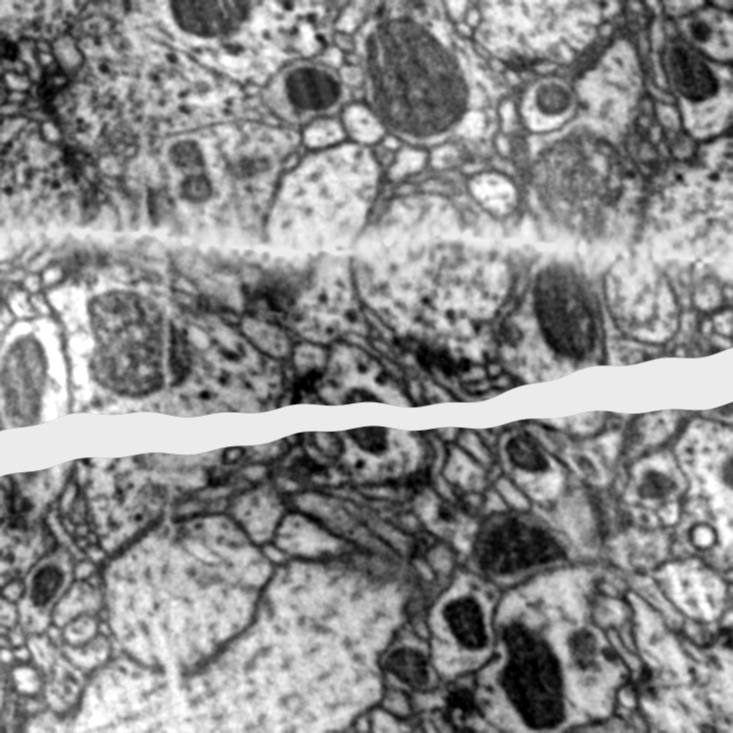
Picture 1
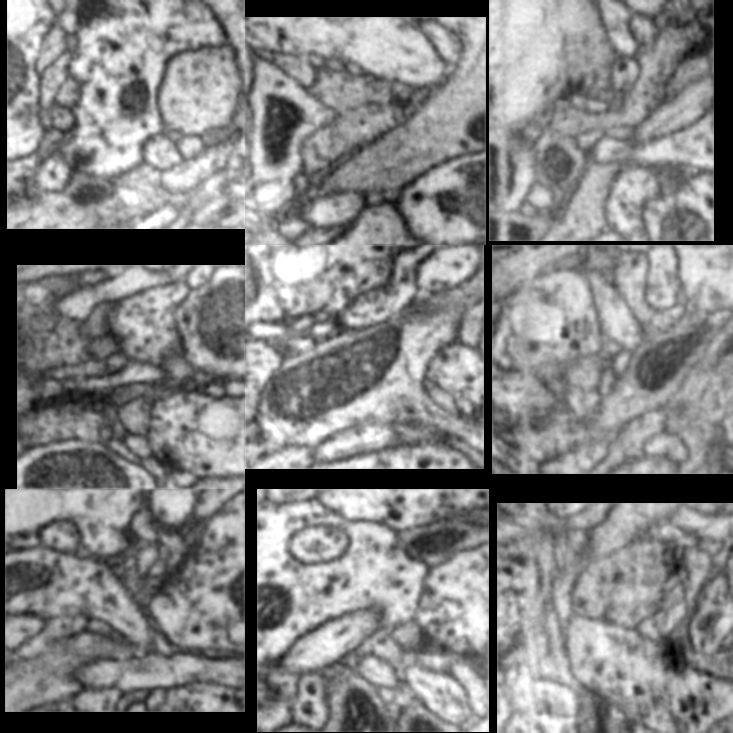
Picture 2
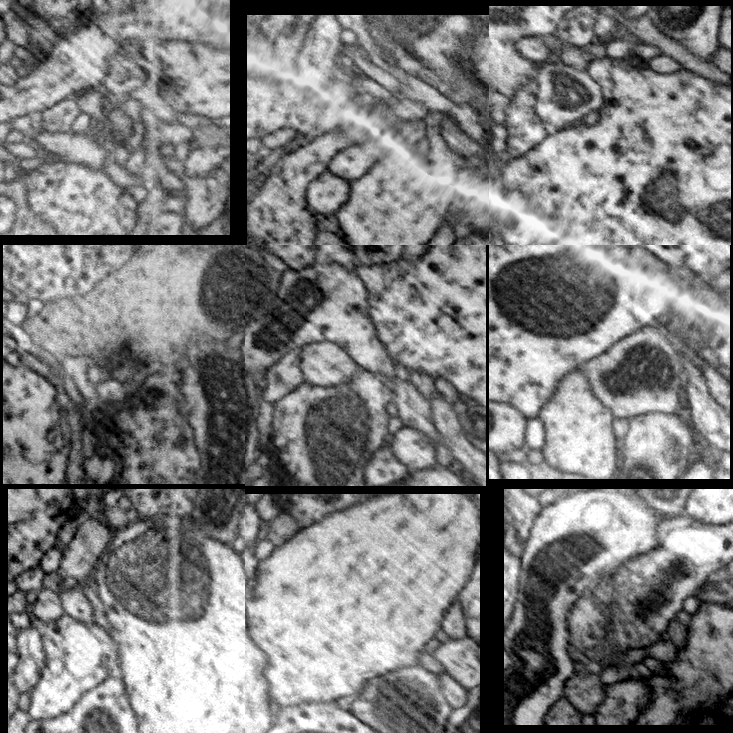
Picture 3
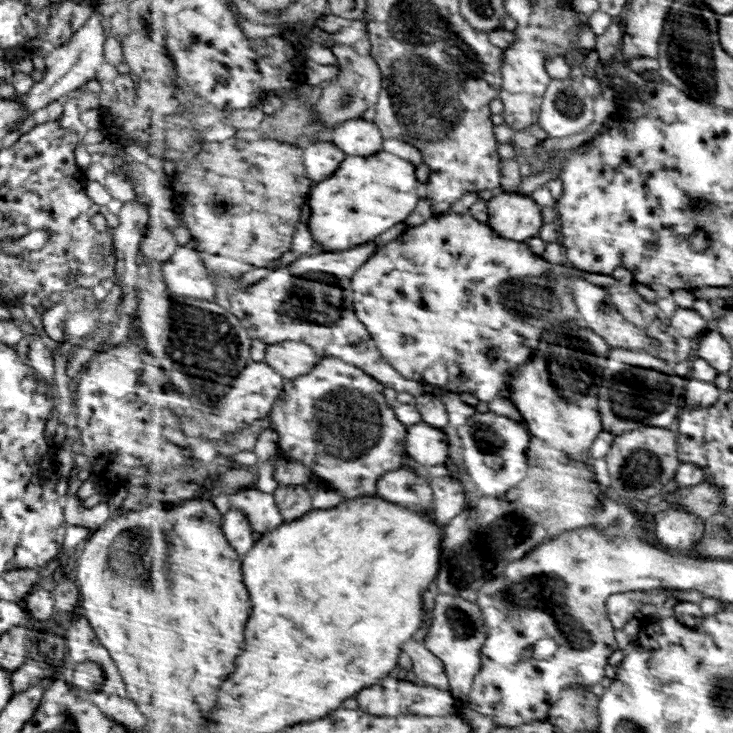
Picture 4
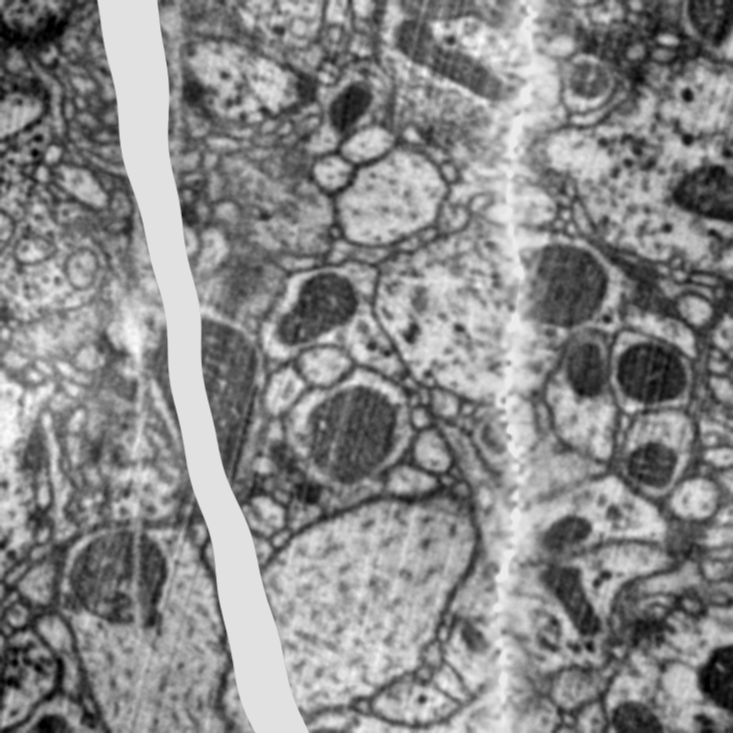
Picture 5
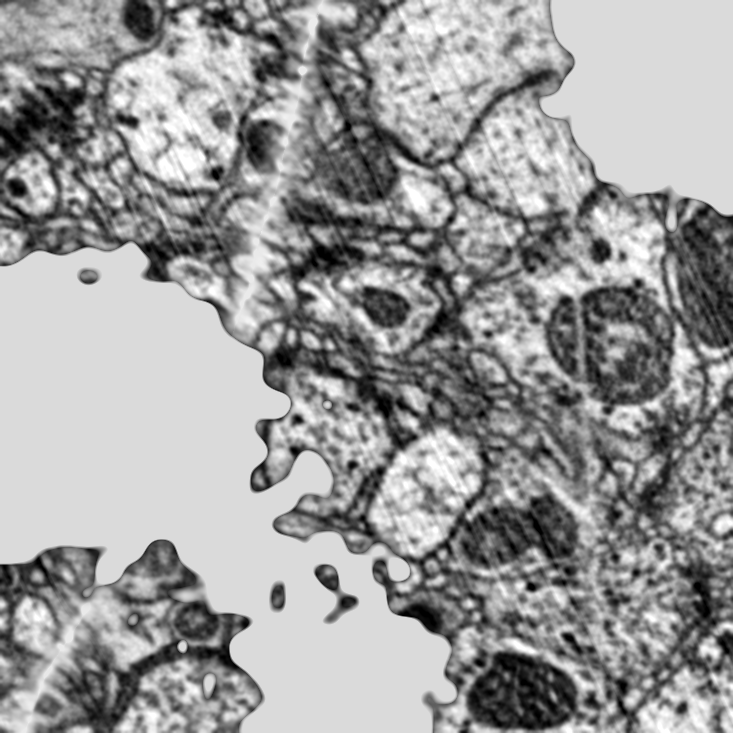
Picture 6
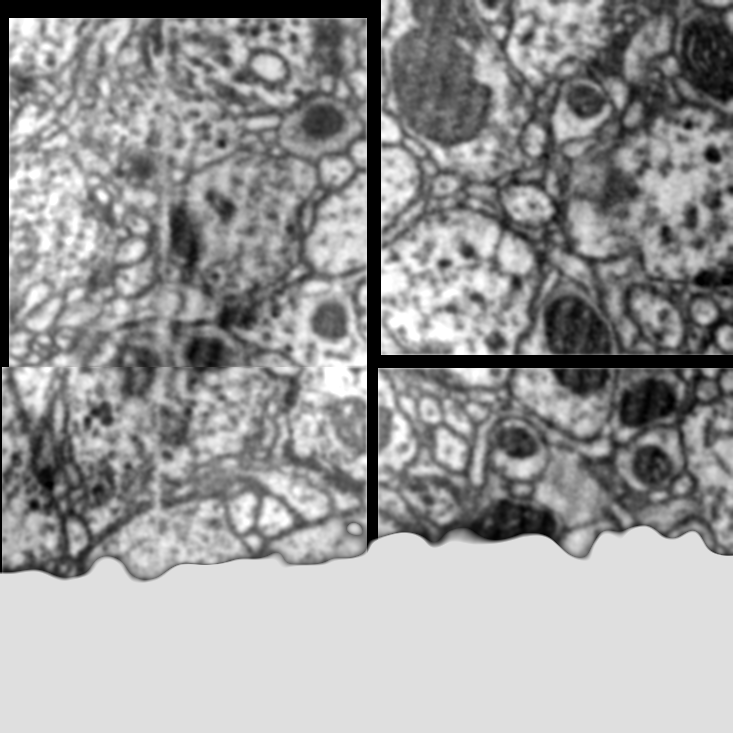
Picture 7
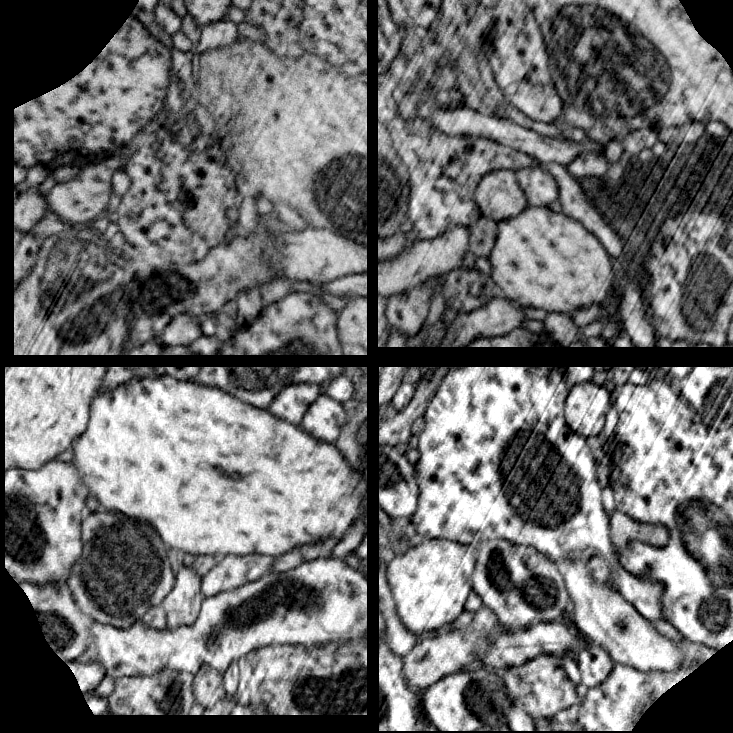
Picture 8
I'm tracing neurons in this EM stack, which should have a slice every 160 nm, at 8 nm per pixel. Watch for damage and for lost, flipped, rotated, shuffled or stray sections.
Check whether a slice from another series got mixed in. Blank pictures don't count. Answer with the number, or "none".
2

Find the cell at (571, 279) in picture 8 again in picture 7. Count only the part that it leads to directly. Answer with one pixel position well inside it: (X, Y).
(353, 228)

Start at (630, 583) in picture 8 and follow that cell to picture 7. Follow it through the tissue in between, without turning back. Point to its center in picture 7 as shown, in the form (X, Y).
(458, 289)

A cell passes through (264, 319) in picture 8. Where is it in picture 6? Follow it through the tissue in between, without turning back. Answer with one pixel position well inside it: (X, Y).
(384, 308)

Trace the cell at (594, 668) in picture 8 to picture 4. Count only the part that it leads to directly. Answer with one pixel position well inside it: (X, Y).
(714, 348)

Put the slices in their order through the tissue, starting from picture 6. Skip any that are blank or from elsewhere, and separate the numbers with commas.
6, 1, 7, 4, 5, 3, 8

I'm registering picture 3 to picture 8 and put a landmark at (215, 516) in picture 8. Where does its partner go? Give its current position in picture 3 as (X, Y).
(418, 602)

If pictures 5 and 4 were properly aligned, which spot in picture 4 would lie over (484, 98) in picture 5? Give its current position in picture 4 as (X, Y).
(470, 90)

